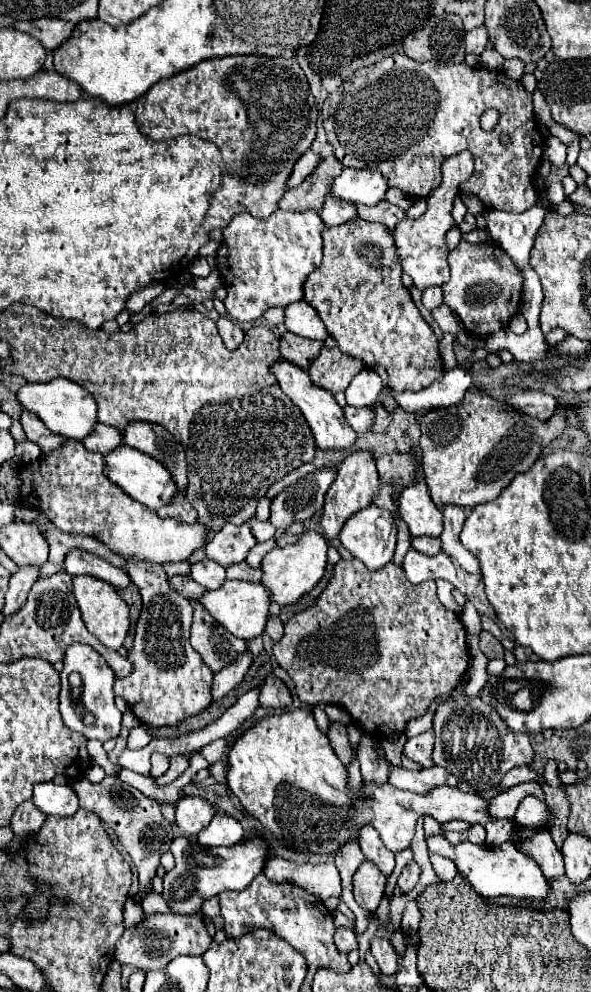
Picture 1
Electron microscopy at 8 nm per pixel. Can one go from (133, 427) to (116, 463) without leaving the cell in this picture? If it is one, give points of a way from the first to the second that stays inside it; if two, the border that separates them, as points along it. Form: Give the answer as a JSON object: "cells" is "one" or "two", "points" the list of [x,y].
{"cells":"two","points":[[122,443],[145,452],[145,454],[156,458],[161,464],[164,464],[173,475],[174,481],[181,492]]}

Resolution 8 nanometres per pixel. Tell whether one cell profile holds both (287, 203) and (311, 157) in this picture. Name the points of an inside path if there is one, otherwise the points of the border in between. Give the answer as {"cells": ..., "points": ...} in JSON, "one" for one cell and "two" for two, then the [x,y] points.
{"cells":"two","points":[[288,189],[300,186],[305,181],[305,178],[308,178],[317,169],[317,166],[320,166],[322,159]]}

